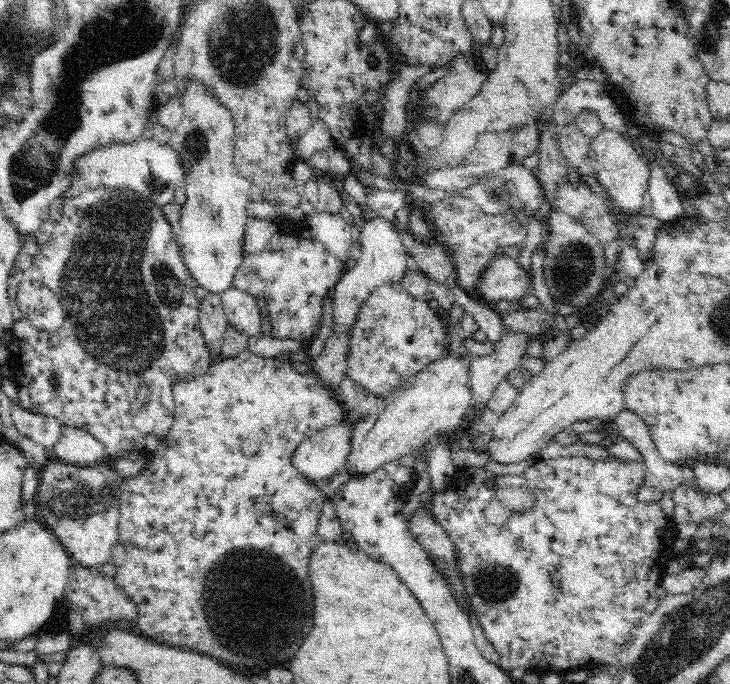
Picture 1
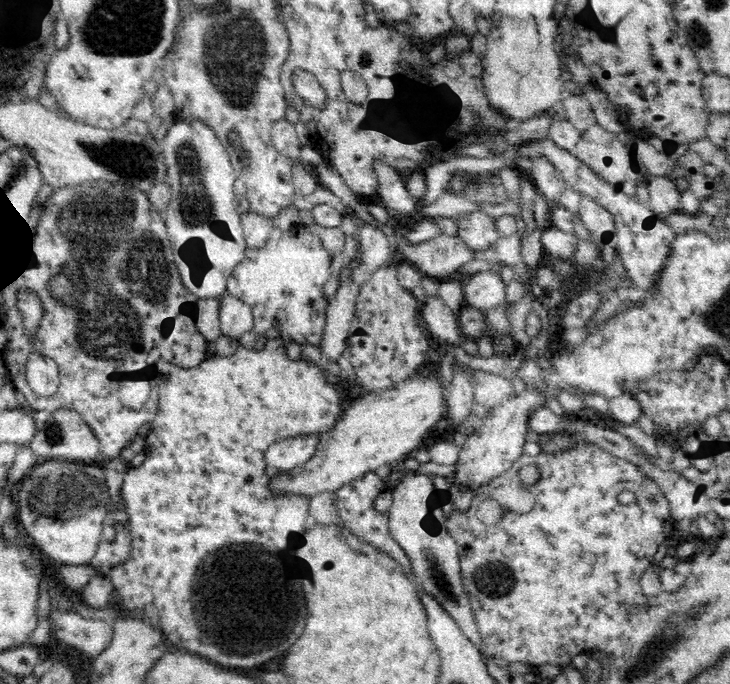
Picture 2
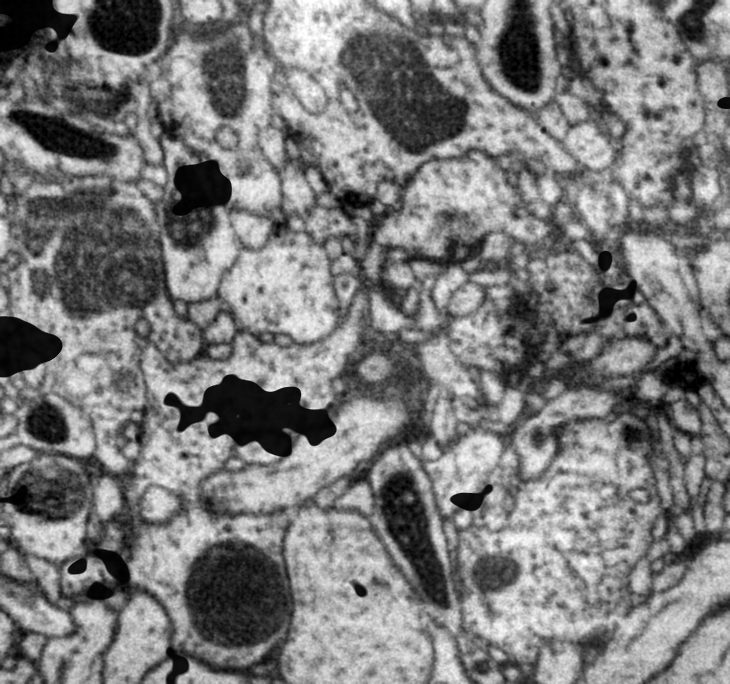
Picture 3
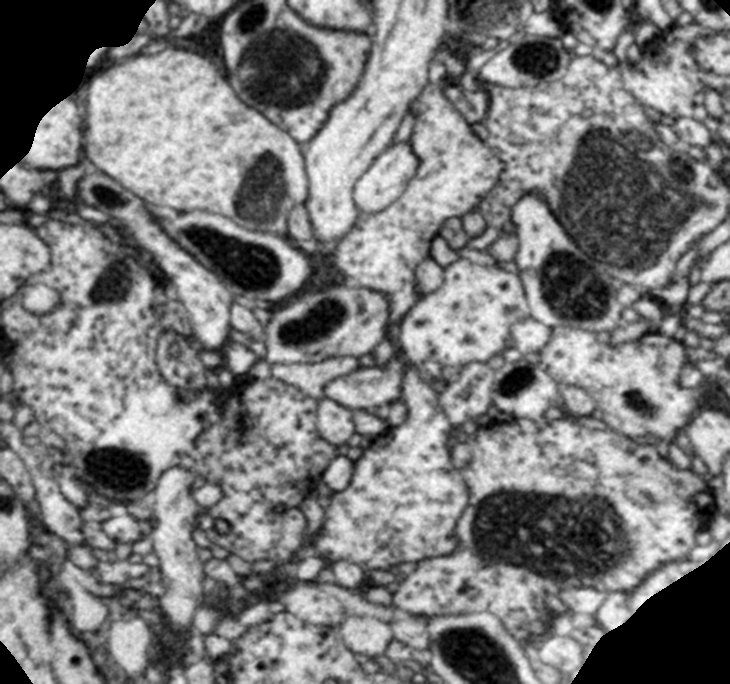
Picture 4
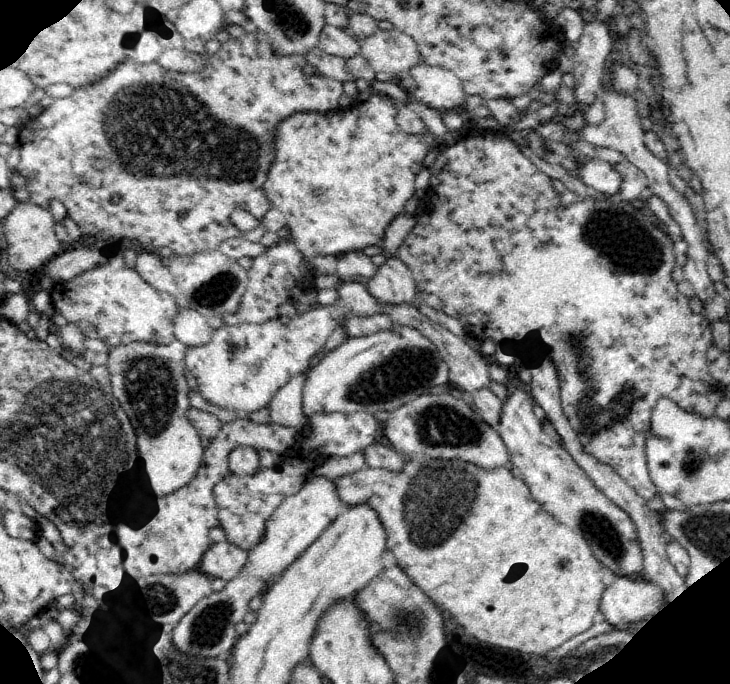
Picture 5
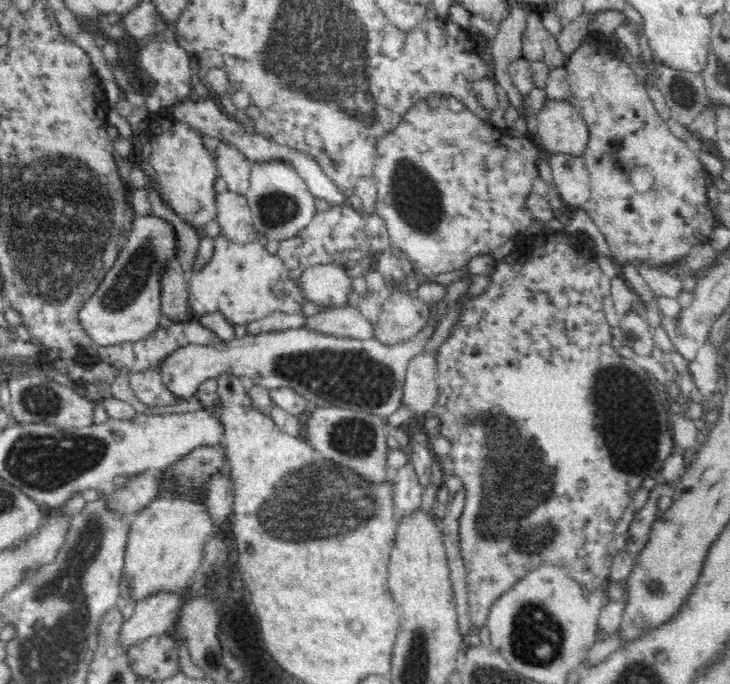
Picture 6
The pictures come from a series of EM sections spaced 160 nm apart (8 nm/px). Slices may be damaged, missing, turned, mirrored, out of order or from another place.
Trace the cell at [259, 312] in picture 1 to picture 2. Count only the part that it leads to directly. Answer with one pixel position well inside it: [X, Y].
[236, 318]

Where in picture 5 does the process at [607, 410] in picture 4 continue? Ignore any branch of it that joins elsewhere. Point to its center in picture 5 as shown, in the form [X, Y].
[123, 307]

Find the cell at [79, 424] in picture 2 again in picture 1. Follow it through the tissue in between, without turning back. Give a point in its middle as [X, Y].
[77, 446]

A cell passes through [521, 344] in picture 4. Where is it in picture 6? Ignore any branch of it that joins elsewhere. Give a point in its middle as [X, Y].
[232, 210]

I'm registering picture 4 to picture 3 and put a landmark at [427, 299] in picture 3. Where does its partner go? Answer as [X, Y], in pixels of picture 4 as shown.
[353, 416]

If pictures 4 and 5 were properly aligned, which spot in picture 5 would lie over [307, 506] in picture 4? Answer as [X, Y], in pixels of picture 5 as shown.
[442, 187]

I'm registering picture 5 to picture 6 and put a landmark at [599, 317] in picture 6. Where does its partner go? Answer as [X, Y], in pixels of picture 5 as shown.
[531, 175]

